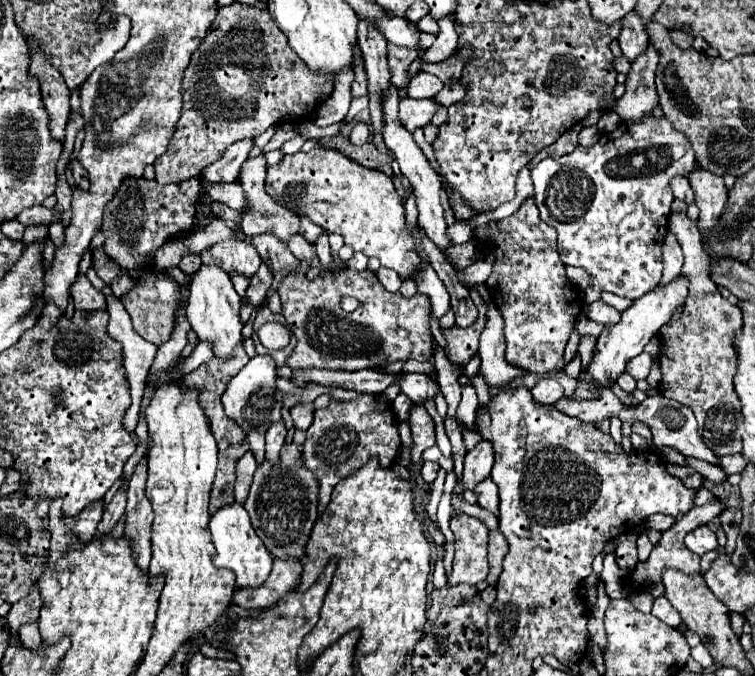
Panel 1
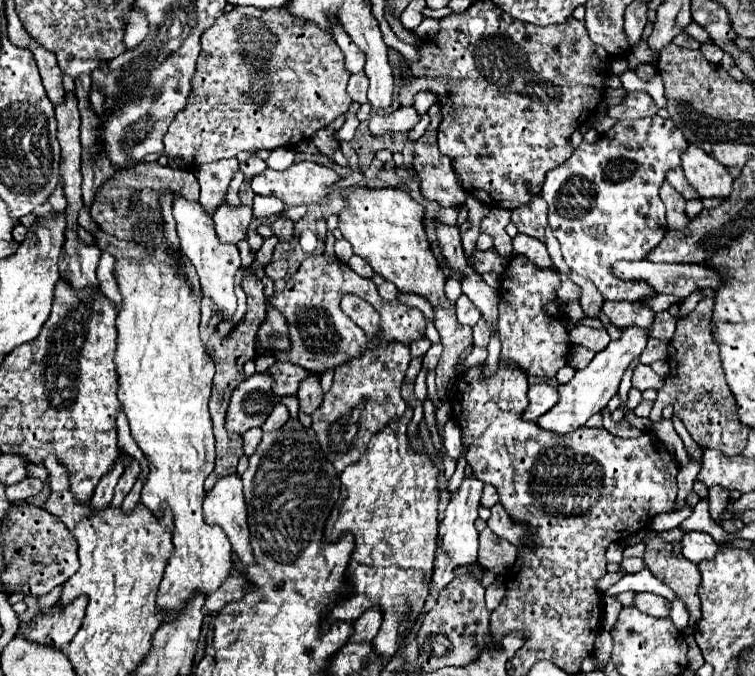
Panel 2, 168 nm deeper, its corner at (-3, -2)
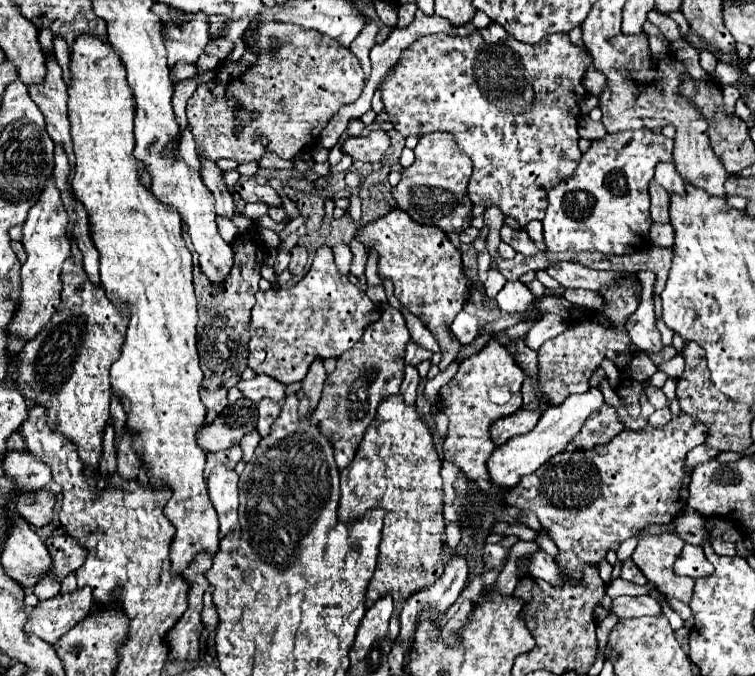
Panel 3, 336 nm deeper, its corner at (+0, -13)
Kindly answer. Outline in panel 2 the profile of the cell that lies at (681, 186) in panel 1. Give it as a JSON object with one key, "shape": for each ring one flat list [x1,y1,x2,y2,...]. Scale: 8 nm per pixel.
{"shape":[[681,167,671,169,671,171,667,173,667,181,669,181,669,183,671,183,671,185,673,185,685,199,697,199,697,197,699,197,697,191,687,183,687,179,685,179]]}

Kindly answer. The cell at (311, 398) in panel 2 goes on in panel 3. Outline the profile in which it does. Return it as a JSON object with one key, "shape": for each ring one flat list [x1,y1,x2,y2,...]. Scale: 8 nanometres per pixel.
{"shape":[[316,362,310,366,304,382,302,382,302,388,304,388,304,394,310,398,310,408,316,408,318,406,318,400,322,396,322,386,324,386,324,380,326,380,326,370,324,370,324,362]]}

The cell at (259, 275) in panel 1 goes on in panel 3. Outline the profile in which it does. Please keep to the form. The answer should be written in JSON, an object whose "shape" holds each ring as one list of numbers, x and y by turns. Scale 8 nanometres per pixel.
{"shape":[[296,246,294,250,292,250,292,260,290,260,290,272,294,274,294,276,298,276,302,270,304,270,304,266,306,266,306,248,304,246]]}

